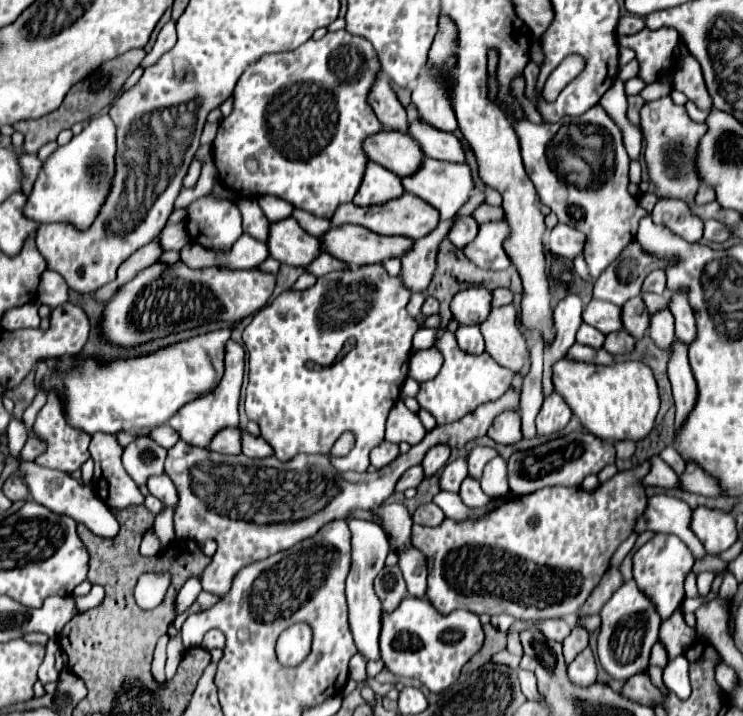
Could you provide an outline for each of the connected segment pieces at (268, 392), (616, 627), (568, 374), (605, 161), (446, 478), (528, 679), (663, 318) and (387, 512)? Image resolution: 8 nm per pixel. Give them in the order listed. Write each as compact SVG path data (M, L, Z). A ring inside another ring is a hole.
M371 264L325 274L323 278L317 278L315 286L303 292L287 290L253 316L253 320L243 330L243 344L249 352L245 412L249 420L259 424L261 436L281 462L287 462L301 452L327 454L335 440L343 432L351 430L357 438L355 448L347 456L331 456L331 464L341 472L365 472L369 468L369 452L385 438L385 420L393 404L399 400L401 386L409 372L411 338L419 330L417 320L407 312L409 298L411 292L403 286L399 276L389 276L383 264ZM351 336L355 336L355 348L340 361L316 369L305 366L313 360L333 360L331 356L337 356L345 340ZM329 372L333 372L333 378L327 376Z
M635 580L625 582L601 610L601 630L597 636L597 658L603 670L615 680L629 680L631 676L645 672L649 666L651 646L657 642L661 618L655 612L649 598L637 590Z
M565 356L553 366L553 386L555 392L565 398L581 424L607 442L627 438L637 442L645 438L655 426L655 416L659 412L659 392L651 368L643 362L591 366Z
M593 106L577 118L561 118L555 124L515 120L513 126L519 136L525 170L537 188L539 200L557 214L559 222L579 228L587 236L583 258L591 278L597 280L635 238L639 218L647 214L627 192L629 156L621 140L621 130L601 106ZM567 146L571 150L585 150L585 154L567 152Z
M457 458L457 460L449 462L443 468L443 472L439 476L439 488L443 492L455 492L457 494L465 476L467 476L467 462L461 460L461 458Z
M519 670L519 680L521 680L521 690L525 694L527 700L541 700L541 694L537 690L537 682L535 682L535 674L527 672L527 670Z
M663 308L659 312L655 312L649 320L649 328L647 328L649 336L655 340L655 344L663 350L669 352L673 340L675 340L675 332L673 332L673 314L669 312L669 308Z
M383 504L375 508L375 512L383 518L385 532L391 542L391 550L403 550L405 544L409 544L411 538L411 516L403 504Z

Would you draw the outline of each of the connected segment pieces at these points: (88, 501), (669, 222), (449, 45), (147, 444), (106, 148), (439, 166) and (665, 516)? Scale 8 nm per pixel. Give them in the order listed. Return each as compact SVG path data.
M19 462L19 474L21 474L23 482L27 484L31 498L35 502L43 504L45 508L49 508L49 510L53 510L57 514L71 516L75 522L83 522L93 534L99 534L99 536L105 536L105 538L113 538L119 532L119 524L117 524L115 516L105 506L105 502L99 500L93 494L93 486L81 484L75 478L71 478L69 474L63 474L59 470L43 468L43 466L35 464L35 462Z
M659 200L651 212L655 224L661 224L675 232L675 236L697 242L703 236L703 220L691 214L683 200Z
M439 14L439 30L435 34L435 40L431 44L429 50L429 58L427 58L427 68L423 70L423 74L419 74L417 84L413 88L413 104L419 110L419 118L429 122L431 126L445 130L445 132L453 132L457 130L457 118L451 106L451 80L449 80L449 72L457 62L457 54L455 54L455 46L457 46L457 30L455 30L455 22L451 22L451 18L447 18L445 14Z
M147 434L135 438L135 442L123 448L123 466L127 474L135 480L135 484L145 486L147 478L153 474L163 474L167 450L161 448L157 442L151 442Z
M93 116L81 134L73 136L71 142L59 146L45 162L27 206L23 208L25 218L39 224L65 222L79 230L87 230L99 216L103 202L111 190L111 178L115 174L115 124L109 116Z
M425 158L419 170L411 176L401 178L403 190L423 198L427 204L439 210L439 220L449 220L457 214L457 210L469 200L469 190L473 190L473 180L467 164L453 164L453 162L439 162L433 158Z
M655 494L647 500L647 508L637 518L633 532L641 534L645 530L651 530L651 532L675 534L693 552L695 560L703 560L707 554L699 544L699 540L695 538L695 534L691 532L689 520L691 520L691 508L683 500L667 494Z

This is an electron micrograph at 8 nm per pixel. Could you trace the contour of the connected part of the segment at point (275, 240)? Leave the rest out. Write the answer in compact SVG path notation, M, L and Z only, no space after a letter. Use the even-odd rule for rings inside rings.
M285 218L269 224L267 248L271 258L289 266L303 268L321 254L319 238L307 234L295 218Z

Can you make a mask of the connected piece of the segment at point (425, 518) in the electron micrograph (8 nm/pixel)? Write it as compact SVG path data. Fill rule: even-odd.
M423 504L413 512L413 522L421 524L421 526L439 526L445 520L445 514L439 506L431 504Z

